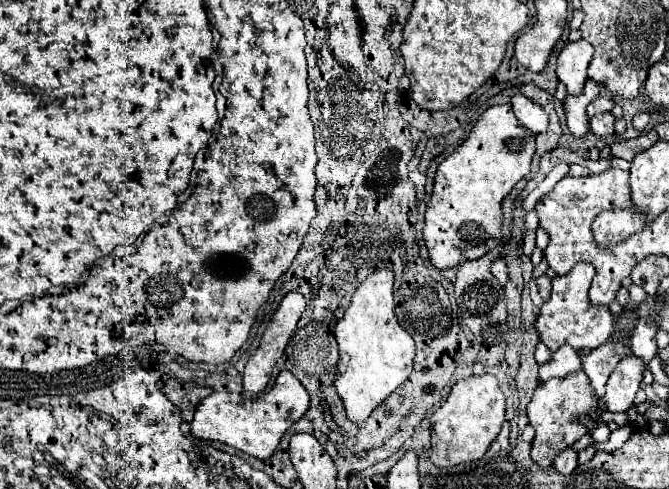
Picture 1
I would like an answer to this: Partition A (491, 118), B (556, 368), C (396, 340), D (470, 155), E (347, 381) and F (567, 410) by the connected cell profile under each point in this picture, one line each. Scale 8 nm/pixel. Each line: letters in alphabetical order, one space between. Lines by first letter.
A D
B
C E
F

